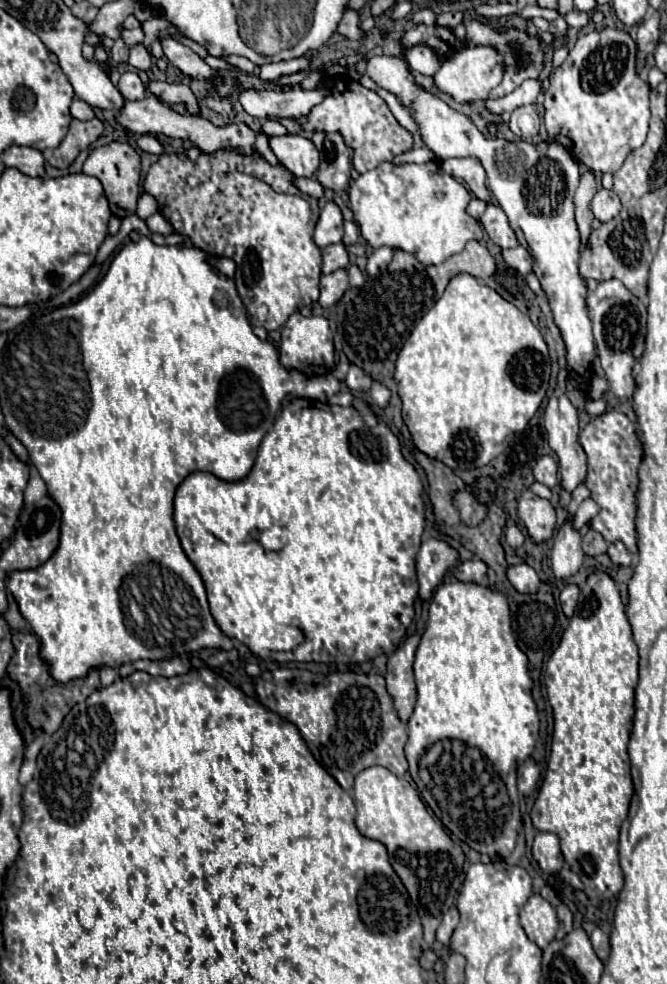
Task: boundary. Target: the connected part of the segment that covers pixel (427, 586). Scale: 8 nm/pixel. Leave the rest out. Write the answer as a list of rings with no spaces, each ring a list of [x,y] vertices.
[[[427,540],[421,544],[417,554],[417,580],[419,580],[419,598],[429,600],[433,590],[443,580],[445,572],[455,566],[457,552],[443,540]]]

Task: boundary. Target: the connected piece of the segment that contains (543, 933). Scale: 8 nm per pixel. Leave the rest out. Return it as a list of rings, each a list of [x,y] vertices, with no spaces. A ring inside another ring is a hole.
[[[533,894],[527,900],[527,904],[519,912],[519,918],[521,918],[521,926],[523,926],[525,934],[539,948],[545,948],[551,940],[555,940],[555,932],[559,926],[555,908],[539,894]]]

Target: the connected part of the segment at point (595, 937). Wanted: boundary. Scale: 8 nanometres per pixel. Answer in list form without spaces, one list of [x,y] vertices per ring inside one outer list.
[[[595,928],[595,930],[593,930],[593,934],[591,934],[591,944],[593,944],[595,954],[605,962],[605,960],[609,958],[609,952],[611,952],[609,936],[607,936],[601,928]]]

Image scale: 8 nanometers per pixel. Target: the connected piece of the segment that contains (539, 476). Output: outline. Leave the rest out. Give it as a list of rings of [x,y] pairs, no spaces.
[[[541,456],[533,468],[533,474],[535,474],[535,480],[539,480],[541,484],[553,488],[555,484],[559,484],[559,478],[557,478],[557,462],[553,460],[553,456]]]

